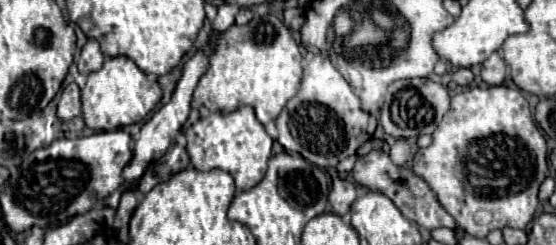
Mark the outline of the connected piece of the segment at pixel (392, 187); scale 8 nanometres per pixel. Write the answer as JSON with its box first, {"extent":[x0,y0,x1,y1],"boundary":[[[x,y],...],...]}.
{"extent":[352,151,458,229],"boundary":[[[370,151],[368,155],[358,155],[356,165],[352,169],[352,177],[358,185],[368,187],[370,191],[380,191],[382,195],[386,195],[402,211],[402,215],[406,219],[416,221],[420,227],[426,227],[426,229],[436,229],[436,227],[456,229],[458,227],[456,221],[438,203],[438,199],[432,193],[432,189],[428,187],[428,183],[424,179],[416,177],[410,169],[394,165],[384,151]]]}

